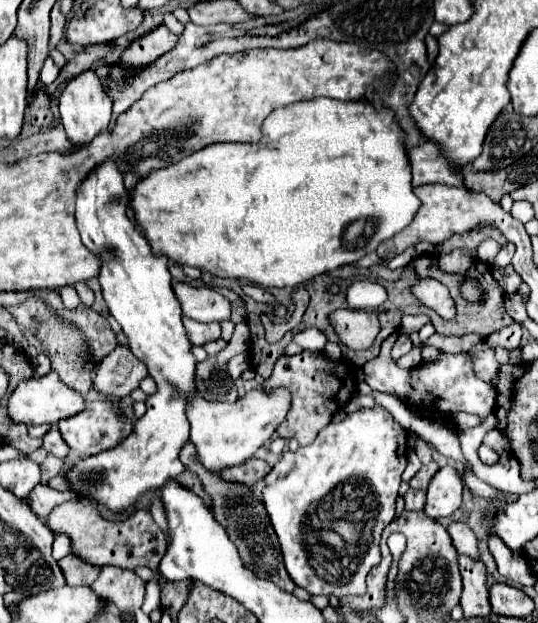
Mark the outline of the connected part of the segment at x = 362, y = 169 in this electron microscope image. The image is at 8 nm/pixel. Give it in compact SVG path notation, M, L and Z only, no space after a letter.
M317 97L299 101L287 107L275 109L263 123L263 137L259 143L213 143L181 159L173 167L155 169L145 179L139 179L133 191L127 193L129 205L135 213L135 223L143 229L147 243L155 255L163 255L179 267L189 265L201 271L209 271L215 277L241 279L259 287L297 287L311 281L317 275L329 273L341 265L351 265L363 255L377 249L377 245L407 227L419 209L419 199L411 187L411 165L403 145L403 131L395 125L395 115L389 109L377 111L369 101L339 101L329 97Z

